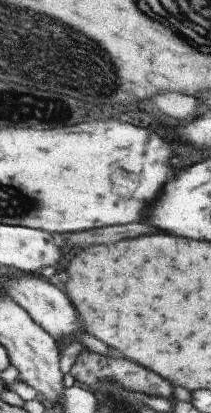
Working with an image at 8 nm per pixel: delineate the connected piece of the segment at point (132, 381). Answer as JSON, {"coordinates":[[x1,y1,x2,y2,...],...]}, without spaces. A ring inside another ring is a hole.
{"coordinates":[[83,351,79,359,71,365,69,373,74,380,89,387,101,379,111,379,127,391,139,392,149,397,171,396,172,385,165,379,159,379,151,371,127,359,111,359,107,355,97,355,93,351]]}

